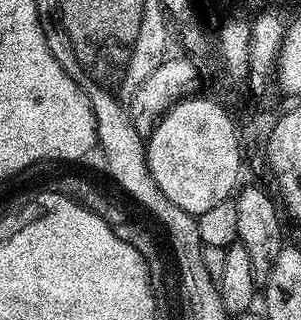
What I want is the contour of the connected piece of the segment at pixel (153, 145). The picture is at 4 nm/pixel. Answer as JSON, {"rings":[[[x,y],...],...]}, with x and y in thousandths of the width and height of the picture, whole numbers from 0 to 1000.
{"rings":[[[631,300],[631,325],[601,313],[578,319],[485,444],[485,509],[532,600],[545,600],[571,638],[648,675],[767,616],[794,578],[791,541],[811,531],[787,400],[767,347],[734,325],[724,313],[691,325],[691,300]]]}

